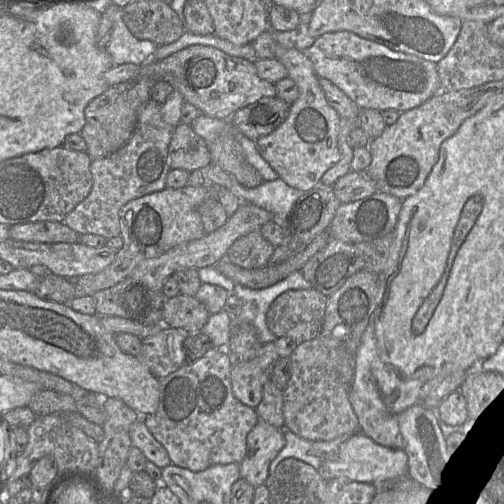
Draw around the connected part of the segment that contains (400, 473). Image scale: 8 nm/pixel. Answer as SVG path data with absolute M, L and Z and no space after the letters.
M356 432L341 444L337 459L325 461L317 471L325 480L346 477L356 482L384 485L407 476L408 457L403 449L381 446L363 433Z

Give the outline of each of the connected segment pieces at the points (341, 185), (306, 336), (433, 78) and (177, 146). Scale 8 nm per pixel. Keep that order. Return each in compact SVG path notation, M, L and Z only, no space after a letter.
M349 171L333 184L336 197L341 204L350 203L372 196L377 193L376 182L367 171Z
M311 288L287 290L279 295L266 313L266 323L276 338L287 337L298 344L318 338L328 297Z
M350 31L325 33L316 38L311 47L302 52L312 62L319 78L327 79L337 86L360 109L371 108L379 111L394 109L401 113L418 107L441 89L436 63L412 54L391 50L383 44L362 38Z
M178 124L169 143L169 165L171 169L182 169L189 173L211 164L207 143L190 125Z

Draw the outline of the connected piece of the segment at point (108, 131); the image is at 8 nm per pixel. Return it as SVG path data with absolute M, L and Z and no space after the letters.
M189 46L162 60L148 61L140 65L139 75L135 79L109 86L104 93L88 103L84 111L86 122L79 134L86 142L86 153L91 160L107 157L129 141L136 127L139 111L151 100L152 88L159 81L169 83L182 95L185 103L194 105L203 115L223 120L229 120L234 112L261 98L276 96L275 85L258 76L254 61L230 56L212 46Z

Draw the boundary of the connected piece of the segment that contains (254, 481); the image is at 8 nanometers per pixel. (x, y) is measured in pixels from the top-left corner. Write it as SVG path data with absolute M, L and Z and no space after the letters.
M258 421L247 435L246 456L239 463L241 479L255 488L265 483L270 463L285 445L284 430Z

